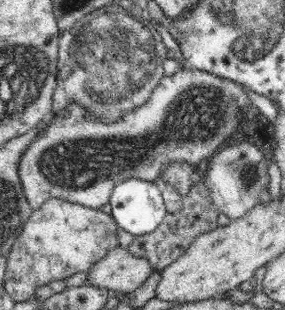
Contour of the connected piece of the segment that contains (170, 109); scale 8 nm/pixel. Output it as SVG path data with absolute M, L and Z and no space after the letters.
M186 66L180 68L172 76L163 76L160 83L155 86L151 92L151 96L146 100L140 108L134 108L130 112L126 112L120 116L122 120L116 120L116 122L100 122L98 117L94 117L92 113L88 113L88 109L84 105L78 102L72 102L64 111L60 113L52 113L52 115L38 127L36 127L36 136L34 140L30 142L30 146L22 152L20 160L18 160L19 168L18 175L21 181L21 187L28 199L28 204L33 210L40 208L48 199L66 199L68 202L84 205L88 208L100 209L102 205L108 204L114 187L126 180L144 180L145 182L152 182L158 186L164 185L164 172L166 168L170 168L174 163L188 163L191 168L195 168L202 162L202 160L209 160L214 154L220 150L231 138L234 138L234 134L242 127L242 118L245 113L254 114L257 113L252 104L248 88L245 88L242 84L236 83L221 77L209 74L208 72L196 70Z

